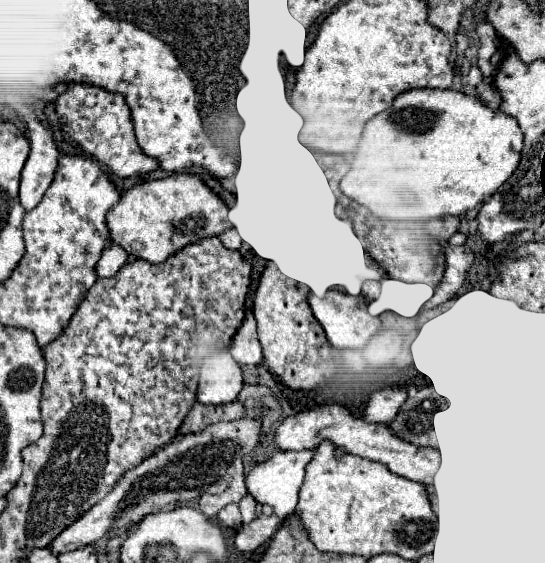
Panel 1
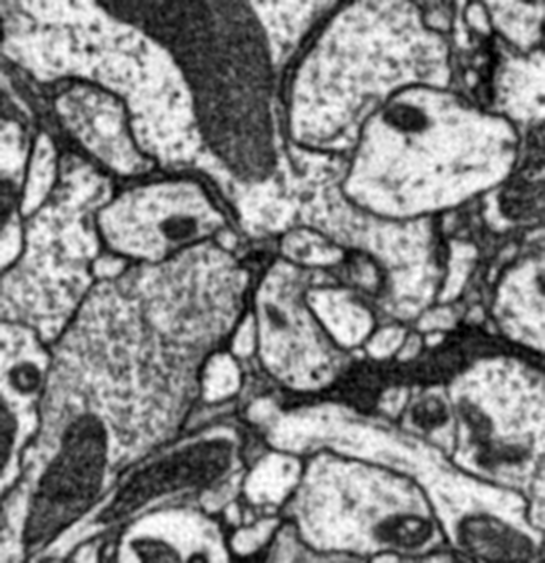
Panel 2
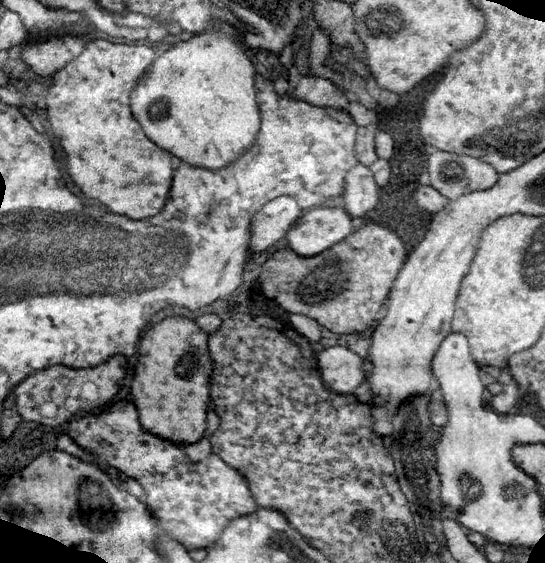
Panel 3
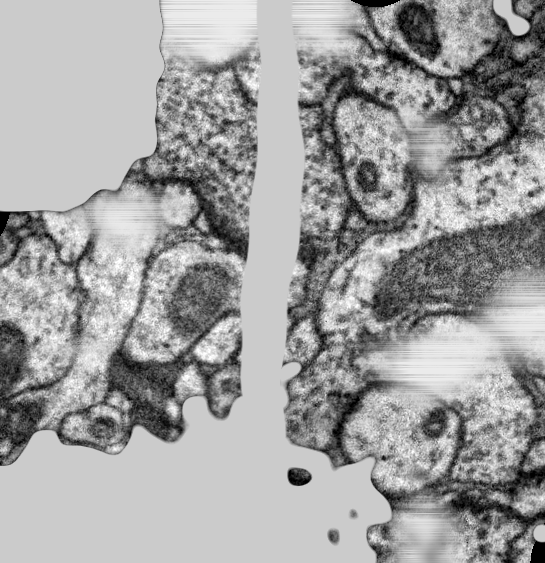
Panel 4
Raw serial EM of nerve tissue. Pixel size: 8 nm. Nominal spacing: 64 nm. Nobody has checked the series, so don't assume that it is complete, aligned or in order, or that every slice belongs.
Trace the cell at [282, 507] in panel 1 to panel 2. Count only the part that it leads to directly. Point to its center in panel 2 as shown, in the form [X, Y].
[272, 480]

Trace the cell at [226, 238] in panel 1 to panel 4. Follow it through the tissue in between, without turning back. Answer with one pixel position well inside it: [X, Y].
[355, 221]

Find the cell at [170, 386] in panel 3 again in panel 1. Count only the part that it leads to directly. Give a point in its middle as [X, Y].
[152, 221]

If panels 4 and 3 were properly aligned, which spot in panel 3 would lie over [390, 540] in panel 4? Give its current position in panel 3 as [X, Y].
[224, 7]

